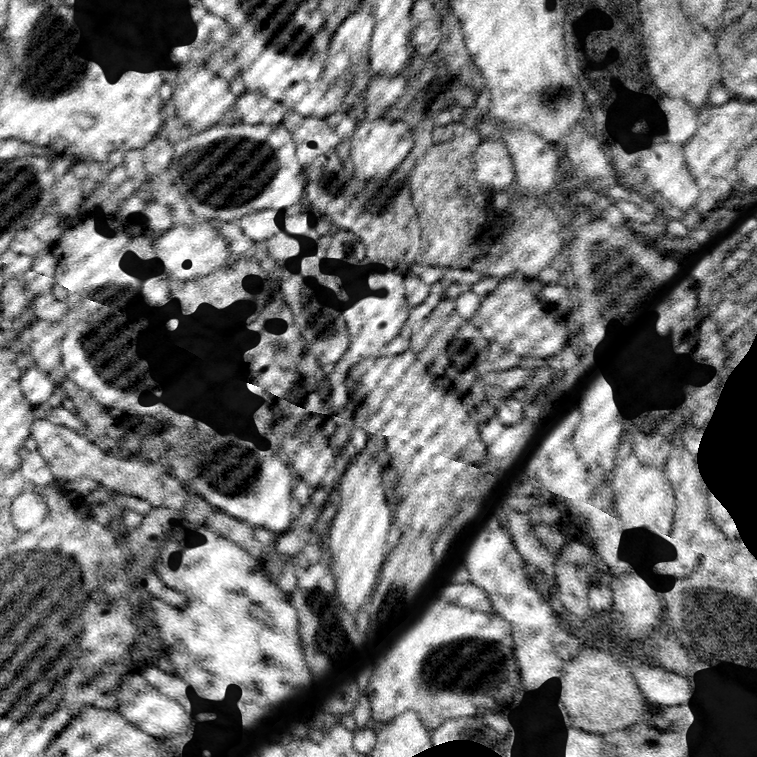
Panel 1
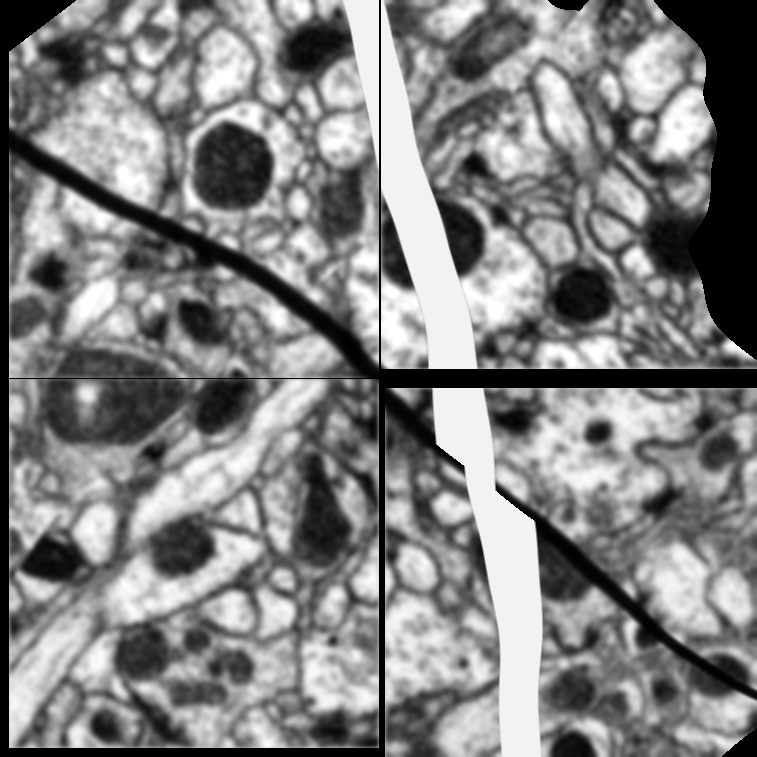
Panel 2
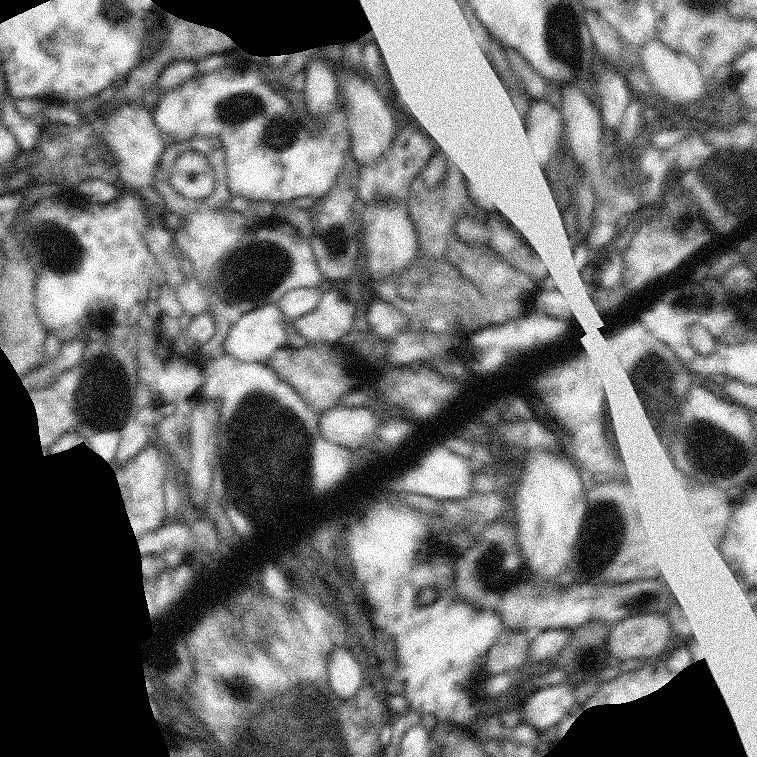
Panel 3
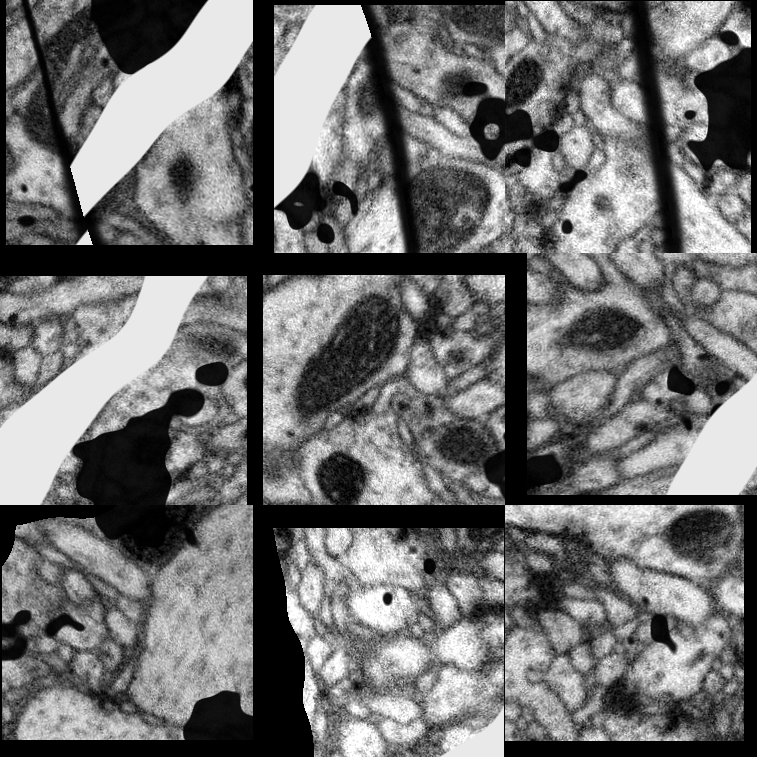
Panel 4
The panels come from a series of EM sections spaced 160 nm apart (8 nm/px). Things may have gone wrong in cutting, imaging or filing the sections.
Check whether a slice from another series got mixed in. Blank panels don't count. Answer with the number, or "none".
4

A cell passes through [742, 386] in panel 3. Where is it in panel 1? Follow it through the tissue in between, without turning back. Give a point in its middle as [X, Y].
[527, 543]

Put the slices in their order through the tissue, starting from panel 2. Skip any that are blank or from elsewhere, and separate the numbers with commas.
2, 1, 3

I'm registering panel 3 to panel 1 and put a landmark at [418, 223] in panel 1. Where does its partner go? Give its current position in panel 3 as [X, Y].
[466, 271]

